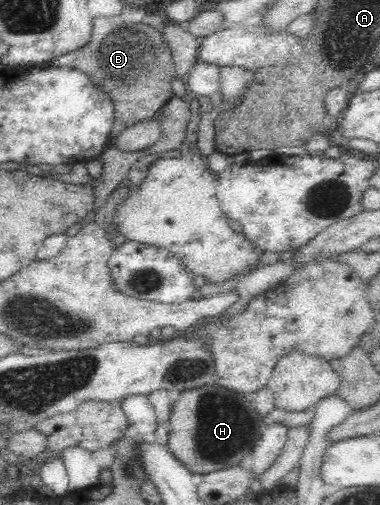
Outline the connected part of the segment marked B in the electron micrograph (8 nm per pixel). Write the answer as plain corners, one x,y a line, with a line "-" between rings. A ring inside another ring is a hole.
118,16
93,18
91,38
76,51
40,64
40,67
70,67
86,74
94,87
110,96
114,104
114,121
109,143
124,129
144,120
154,120
156,112
174,95
171,87
175,77
172,52
161,30
143,22
126,22

